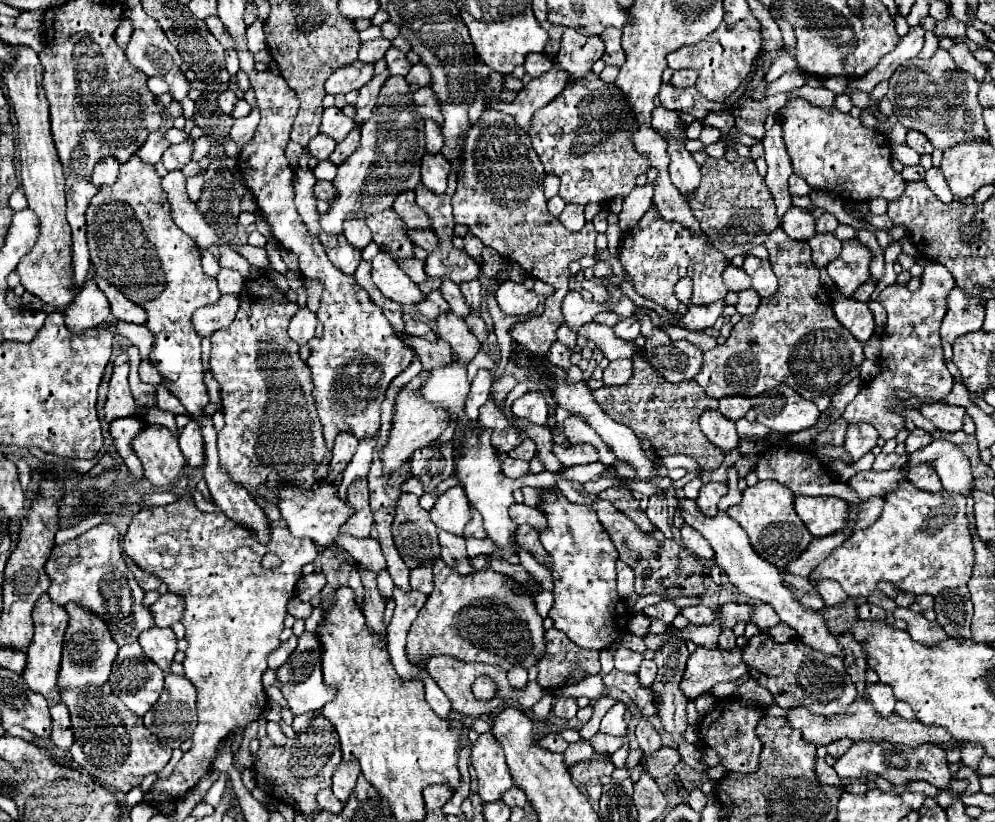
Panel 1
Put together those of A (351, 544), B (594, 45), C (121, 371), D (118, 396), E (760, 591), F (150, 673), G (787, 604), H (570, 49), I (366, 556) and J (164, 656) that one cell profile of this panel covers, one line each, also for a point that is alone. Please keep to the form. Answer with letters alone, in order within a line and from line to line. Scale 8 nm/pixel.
A I
B H
C D
E G
F
J

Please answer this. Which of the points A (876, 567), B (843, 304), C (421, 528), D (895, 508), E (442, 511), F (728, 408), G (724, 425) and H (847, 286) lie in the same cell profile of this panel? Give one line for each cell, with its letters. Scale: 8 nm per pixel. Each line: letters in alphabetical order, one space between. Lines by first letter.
A D
B
C
E
F
G
H

